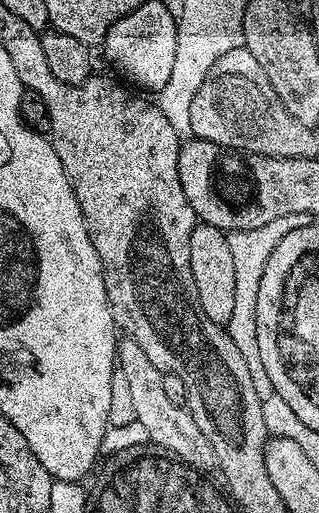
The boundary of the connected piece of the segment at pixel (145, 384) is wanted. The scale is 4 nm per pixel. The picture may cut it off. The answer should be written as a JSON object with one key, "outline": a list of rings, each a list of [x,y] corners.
{"outline":[[[124,337],[116,344],[116,361],[118,364],[118,373],[122,377],[126,377],[126,381],[130,385],[130,394],[134,400],[134,413],[136,421],[142,422],[147,428],[151,442],[157,448],[167,445],[172,450],[183,455],[184,459],[189,459],[190,465],[209,464],[212,459],[212,453],[208,449],[208,444],[201,438],[198,425],[192,420],[192,414],[184,407],[174,405],[174,401],[170,401],[170,396],[162,390],[162,381],[165,372],[159,371],[154,365],[154,361],[150,361],[150,357],[146,357],[146,353],[142,350],[142,345],[138,345],[138,341]]]}

